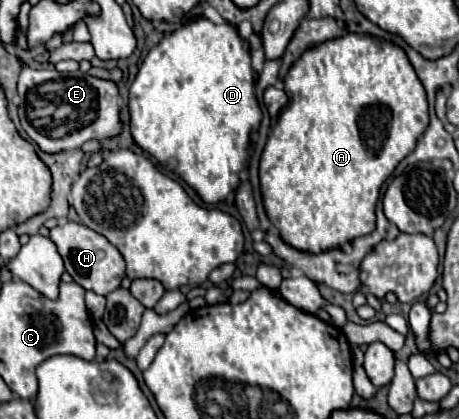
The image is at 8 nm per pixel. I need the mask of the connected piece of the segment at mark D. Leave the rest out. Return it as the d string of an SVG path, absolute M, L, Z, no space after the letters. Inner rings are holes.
M195 16L187 24L183 24L179 30L167 34L157 46L153 46L149 50L147 58L143 60L143 64L141 64L141 68L137 72L135 82L129 88L129 116L131 116L131 134L133 134L133 140L139 144L139 148L149 152L155 160L167 162L169 166L173 166L175 174L179 174L201 196L203 202L217 204L219 200L227 198L227 194L239 186L239 172L241 172L245 156L247 156L247 144L249 144L251 128L257 126L261 122L261 116L263 116L261 108L259 108L259 102L255 98L255 72L253 72L253 66L251 66L251 54L247 52L245 42L239 36L237 28L233 24L229 24L229 22L213 24L205 16Z

